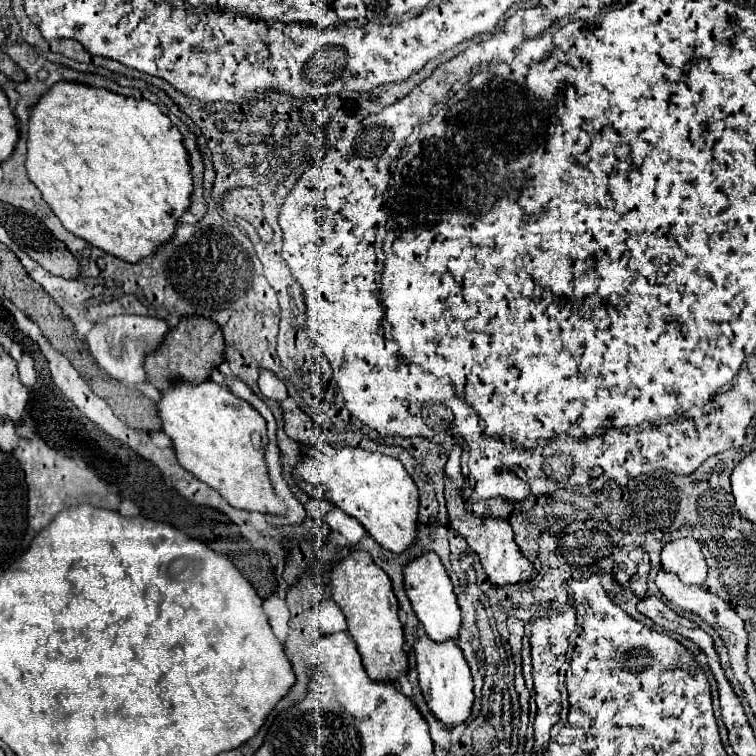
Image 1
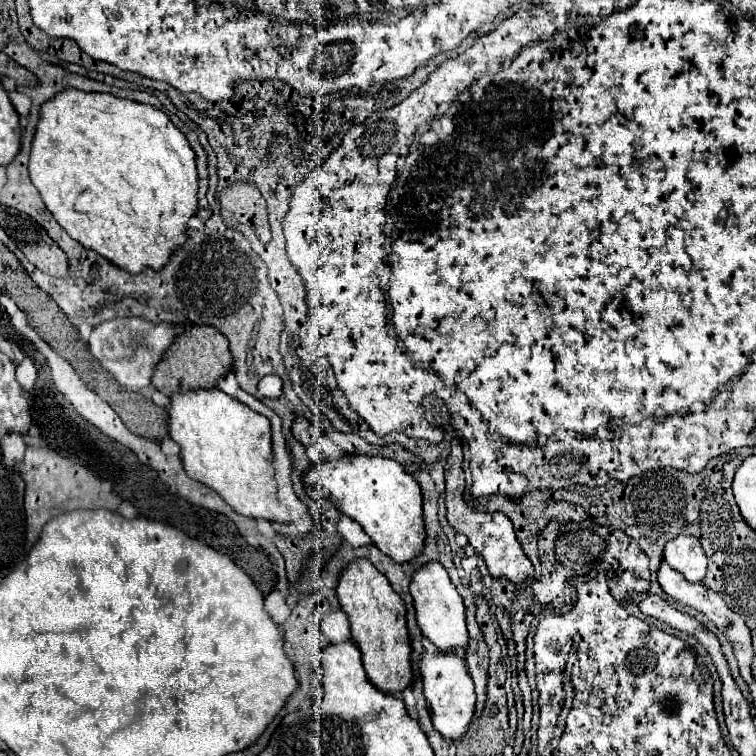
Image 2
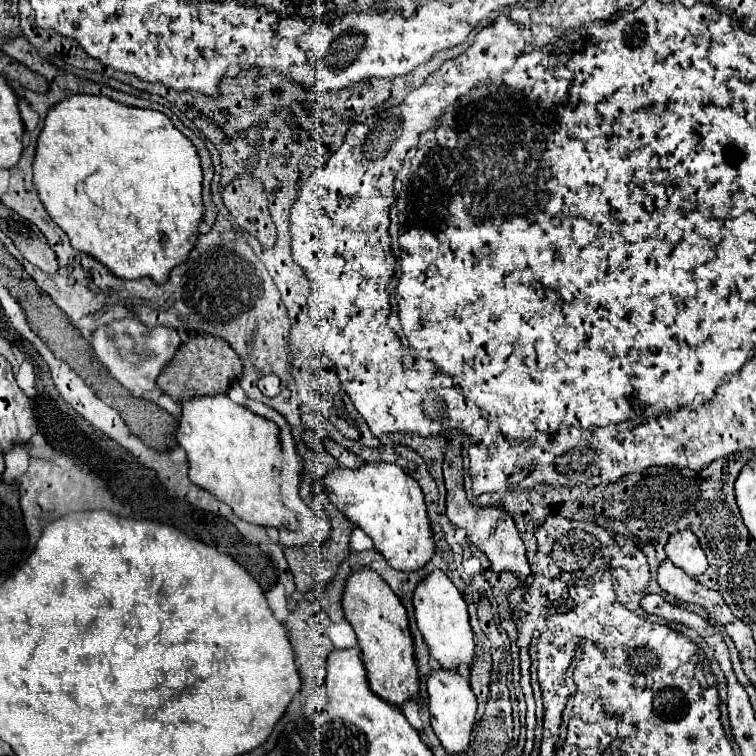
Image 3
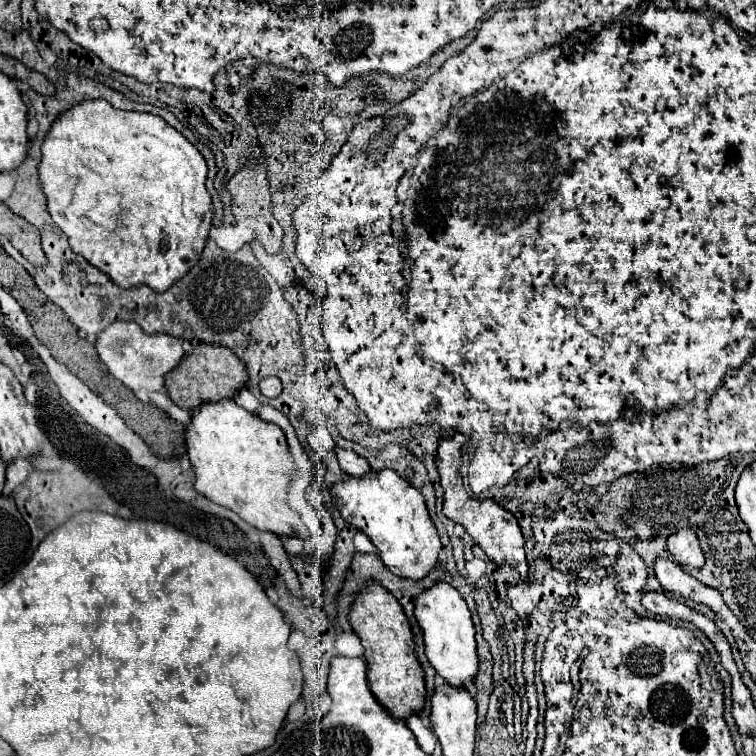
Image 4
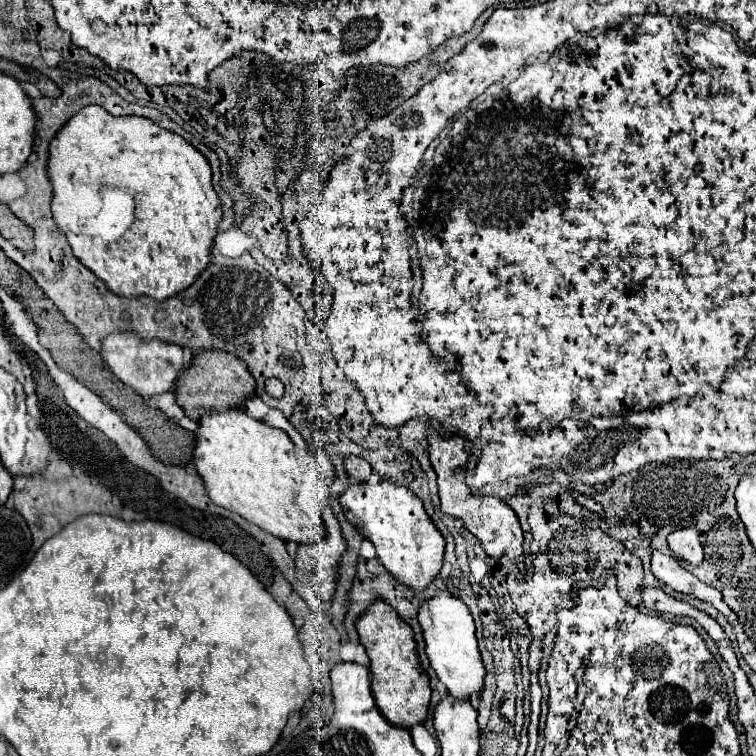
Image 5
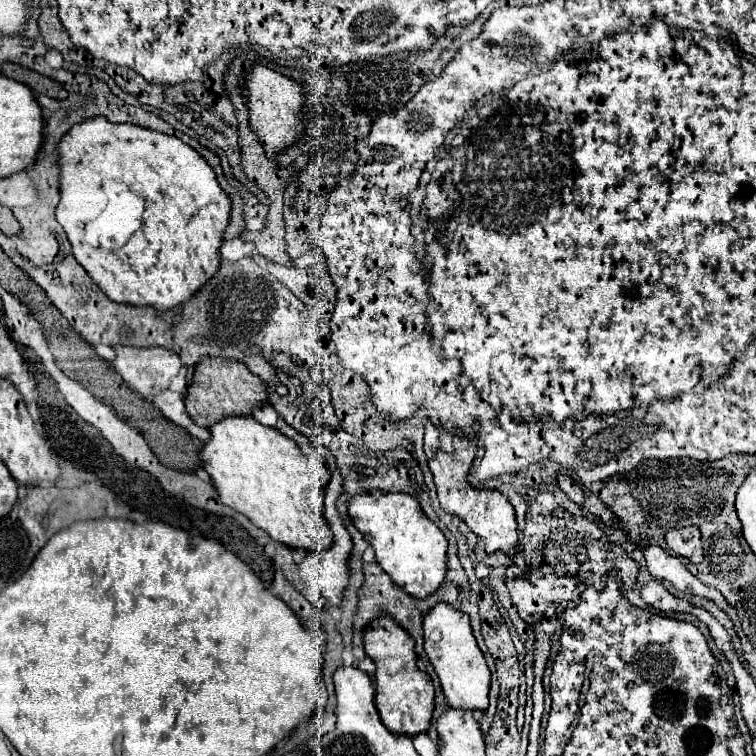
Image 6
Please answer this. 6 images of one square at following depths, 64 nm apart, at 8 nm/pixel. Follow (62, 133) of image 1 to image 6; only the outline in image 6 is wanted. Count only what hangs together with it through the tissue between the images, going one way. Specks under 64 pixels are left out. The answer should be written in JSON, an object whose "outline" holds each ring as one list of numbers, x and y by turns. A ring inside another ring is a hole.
{"outline":[[92,118,84,124,74,126,58,144,60,154,60,204,56,208,56,220,62,224,70,244,74,258,82,264,82,268,88,272,88,276,100,286,100,290,112,300,120,304,132,304,132,306,152,306,158,312,172,310,184,302,188,302,212,276,216,276,220,266,220,246,224,242,224,232,230,222,230,210,232,202,230,196,220,188,214,170,210,164,190,146,184,146,182,140,174,136,164,136,160,132,152,132,148,128,132,126,132,124,112,124,104,118]]}

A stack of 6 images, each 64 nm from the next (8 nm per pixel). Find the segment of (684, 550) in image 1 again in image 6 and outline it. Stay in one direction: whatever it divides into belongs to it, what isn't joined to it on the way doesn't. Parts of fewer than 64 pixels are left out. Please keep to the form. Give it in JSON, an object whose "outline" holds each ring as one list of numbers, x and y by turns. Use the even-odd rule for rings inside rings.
{"outline":[[686,526,686,528,666,532,666,544,676,556,682,556,692,564,700,564,704,560,702,536,696,526]]}

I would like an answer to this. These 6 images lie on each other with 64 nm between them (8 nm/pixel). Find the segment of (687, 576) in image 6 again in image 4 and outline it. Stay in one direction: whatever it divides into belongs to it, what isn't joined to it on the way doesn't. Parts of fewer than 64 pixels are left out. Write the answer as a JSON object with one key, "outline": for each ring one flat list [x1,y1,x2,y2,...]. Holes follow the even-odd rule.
{"outline":[[656,558,654,574,664,590,674,592,674,594,684,596,684,598,690,598,694,602,702,602,702,604,710,606,724,620,732,618,732,612,724,604,722,596,714,588,698,582,694,576,684,572,676,562,672,562,668,558]]}

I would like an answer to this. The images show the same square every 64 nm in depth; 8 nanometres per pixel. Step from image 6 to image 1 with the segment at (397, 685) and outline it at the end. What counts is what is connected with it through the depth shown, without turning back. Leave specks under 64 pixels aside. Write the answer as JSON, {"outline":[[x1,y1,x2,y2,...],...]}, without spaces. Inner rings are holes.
{"outline":[[350,552,340,564,330,568,332,600,342,608,348,634,356,640,362,664,368,676,376,682,398,682,402,672,408,672,408,656,404,652,404,628,398,618,398,598,392,592,390,578,378,568,368,552]]}

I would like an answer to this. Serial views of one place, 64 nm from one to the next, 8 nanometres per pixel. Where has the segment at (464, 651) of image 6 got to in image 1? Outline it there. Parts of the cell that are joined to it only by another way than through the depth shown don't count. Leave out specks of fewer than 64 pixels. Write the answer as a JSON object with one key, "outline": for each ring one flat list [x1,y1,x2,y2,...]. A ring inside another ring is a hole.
{"outline":[[428,552,408,566,404,566,404,586,408,592,408,598,412,602,412,608,418,616,418,622,426,630,426,634,434,642,448,642,460,638,460,626,462,626,462,612,456,600,456,594,452,590,452,582,440,562,440,558,434,552]]}

